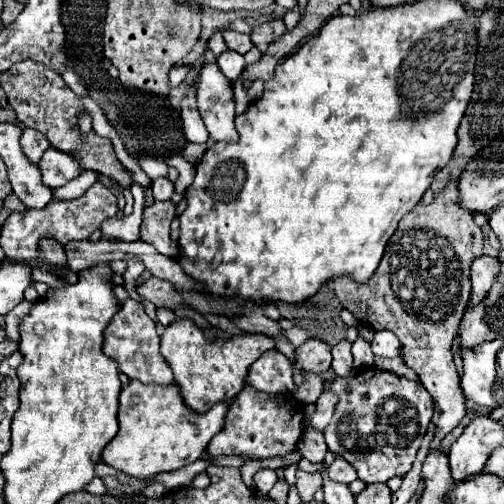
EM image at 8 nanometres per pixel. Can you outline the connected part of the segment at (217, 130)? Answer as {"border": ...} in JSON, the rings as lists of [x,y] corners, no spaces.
{"border":[[[206,63],[198,81],[198,109],[204,111],[202,121],[210,133],[210,141],[230,141],[236,143],[234,127],[234,89],[232,81],[224,77],[218,63]]]}

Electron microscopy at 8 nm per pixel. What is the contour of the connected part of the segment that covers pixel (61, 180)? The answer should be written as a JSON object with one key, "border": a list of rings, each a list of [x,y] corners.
{"border":[[[48,149],[40,159],[40,173],[44,185],[48,185],[50,189],[58,189],[68,181],[76,179],[82,173],[82,169],[78,167],[78,161],[72,155]]]}

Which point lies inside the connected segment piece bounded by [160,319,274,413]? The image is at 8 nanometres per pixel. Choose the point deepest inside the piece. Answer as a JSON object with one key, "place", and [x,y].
{"place":[208,372]}

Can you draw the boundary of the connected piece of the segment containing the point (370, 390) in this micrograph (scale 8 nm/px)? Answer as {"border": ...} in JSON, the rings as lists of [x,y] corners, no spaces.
{"border":[[[374,367],[352,379],[336,379],[324,389],[334,391],[340,399],[326,427],[326,445],[330,451],[344,457],[364,483],[386,483],[392,477],[404,477],[432,419],[432,395],[418,381]]]}

